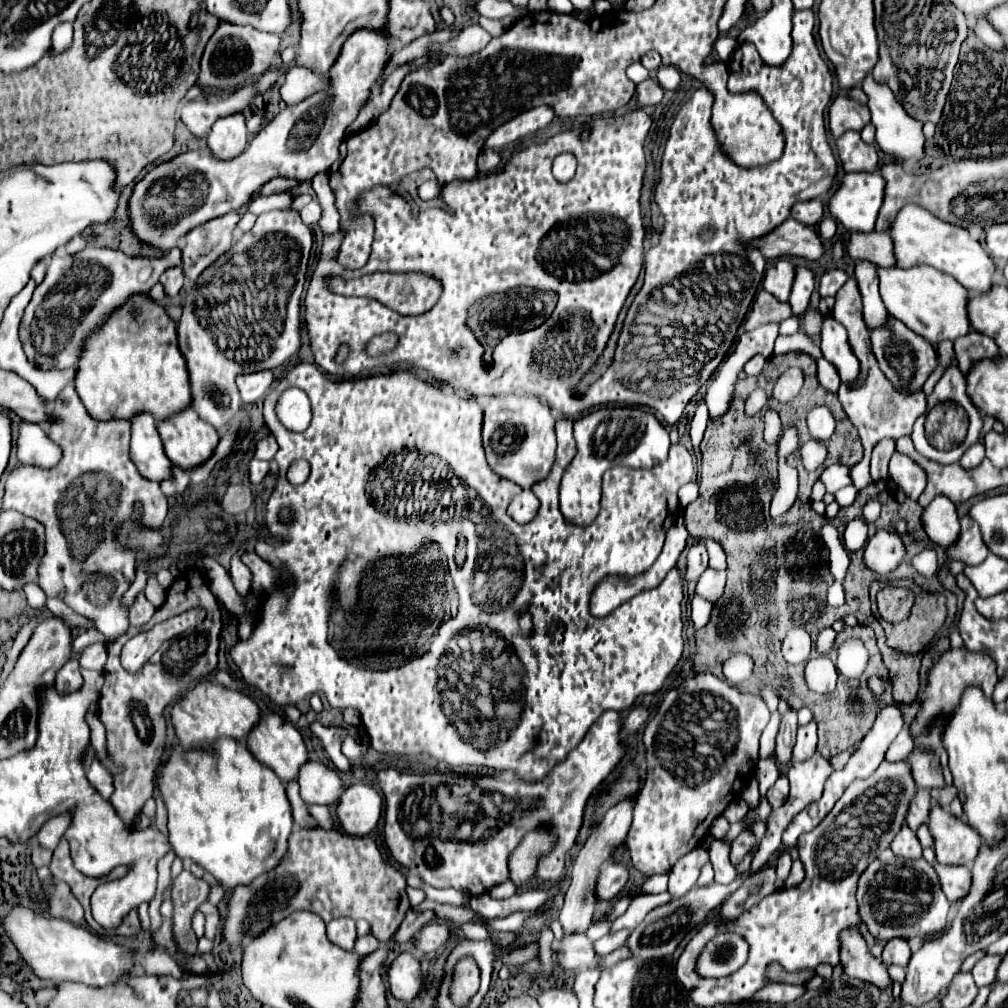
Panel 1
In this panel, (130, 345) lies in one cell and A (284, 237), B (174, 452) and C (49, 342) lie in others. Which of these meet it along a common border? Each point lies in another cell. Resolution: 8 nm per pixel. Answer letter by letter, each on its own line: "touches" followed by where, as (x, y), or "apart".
A: touches (185, 364)
B: touches (174, 414)
C: touches (103, 323)

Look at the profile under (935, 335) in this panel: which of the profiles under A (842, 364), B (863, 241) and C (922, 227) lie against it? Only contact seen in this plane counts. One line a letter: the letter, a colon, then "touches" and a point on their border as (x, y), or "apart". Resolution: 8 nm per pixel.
A: apart
B: touches (886, 267)
C: touches (937, 270)

